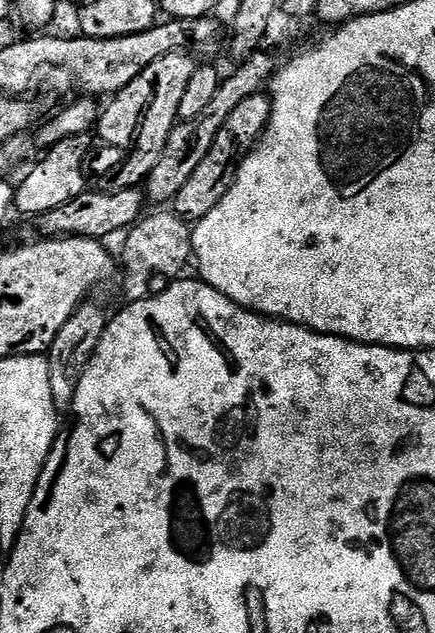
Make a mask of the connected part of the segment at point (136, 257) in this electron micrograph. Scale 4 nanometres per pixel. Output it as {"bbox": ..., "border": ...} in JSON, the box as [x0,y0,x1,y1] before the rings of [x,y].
{"bbox":[120,211,194,302],"border":[[[173,211],[143,216],[137,225],[125,234],[126,250],[120,253],[120,265],[126,268],[127,302],[145,301],[151,292],[154,277],[174,279],[186,264],[191,264],[194,252],[194,234],[186,218]]]}

